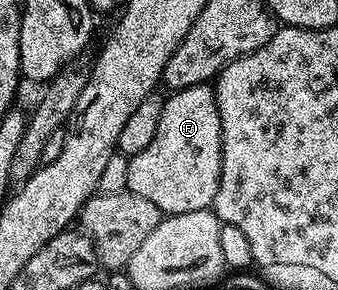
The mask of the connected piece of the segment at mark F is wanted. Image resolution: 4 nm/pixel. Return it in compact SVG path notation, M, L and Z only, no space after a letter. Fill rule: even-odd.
M198 83L174 92L170 98L161 109L157 137L141 153L130 156L127 190L153 201L164 216L206 211L214 204L223 160L221 117L215 92L208 84Z

